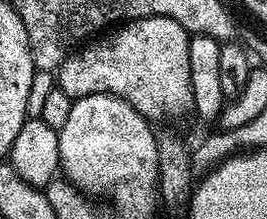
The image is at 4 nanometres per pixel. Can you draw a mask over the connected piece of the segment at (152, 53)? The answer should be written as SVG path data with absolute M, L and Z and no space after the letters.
M149 16L139 20L127 20L71 52L57 70L57 87L62 88L64 94L68 94L71 98L91 96L97 92L110 92L113 96L123 96L138 113L147 118L164 114L178 116L186 111L189 113L194 107L188 70L190 37L191 33L170 16Z

